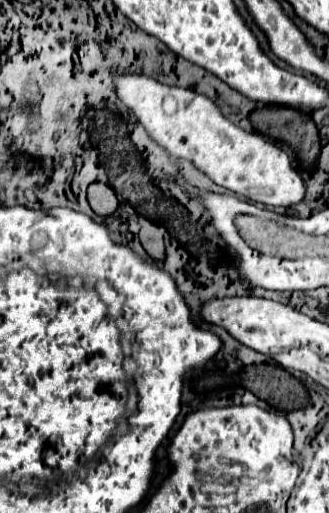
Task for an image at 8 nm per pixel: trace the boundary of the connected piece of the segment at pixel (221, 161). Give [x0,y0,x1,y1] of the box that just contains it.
[115,75,307,207]

